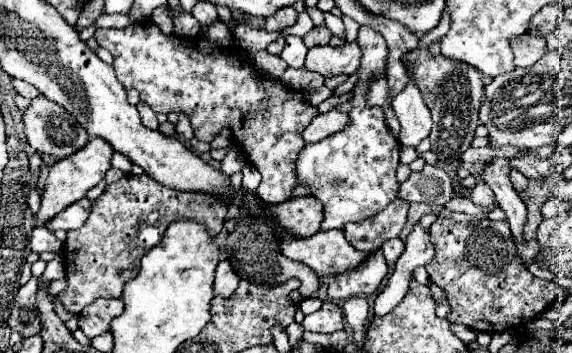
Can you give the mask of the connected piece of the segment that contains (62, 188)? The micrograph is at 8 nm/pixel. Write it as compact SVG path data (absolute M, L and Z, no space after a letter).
M90 138L88 146L84 146L84 150L76 150L76 154L56 160L54 166L50 168L50 174L48 174L48 180L46 180L46 186L42 192L42 206L40 206L40 212L36 214L38 226L44 226L48 222L48 218L54 218L66 206L84 198L92 186L96 186L100 180L104 180L104 174L112 168L112 154L114 154L114 150L108 146L108 142L104 142L102 138Z

